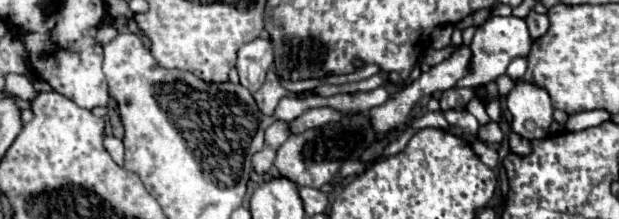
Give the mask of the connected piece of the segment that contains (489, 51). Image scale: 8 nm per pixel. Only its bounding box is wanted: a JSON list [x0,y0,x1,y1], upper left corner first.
[456,16,532,88]

